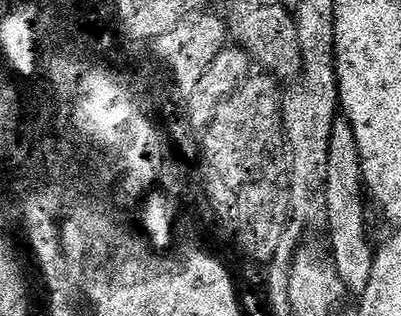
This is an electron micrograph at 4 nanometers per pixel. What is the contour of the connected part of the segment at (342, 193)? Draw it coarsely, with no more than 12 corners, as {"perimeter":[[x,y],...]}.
{"perimeter":[[337,116],[326,163],[326,230],[345,290],[374,267],[366,186],[348,118]]}

